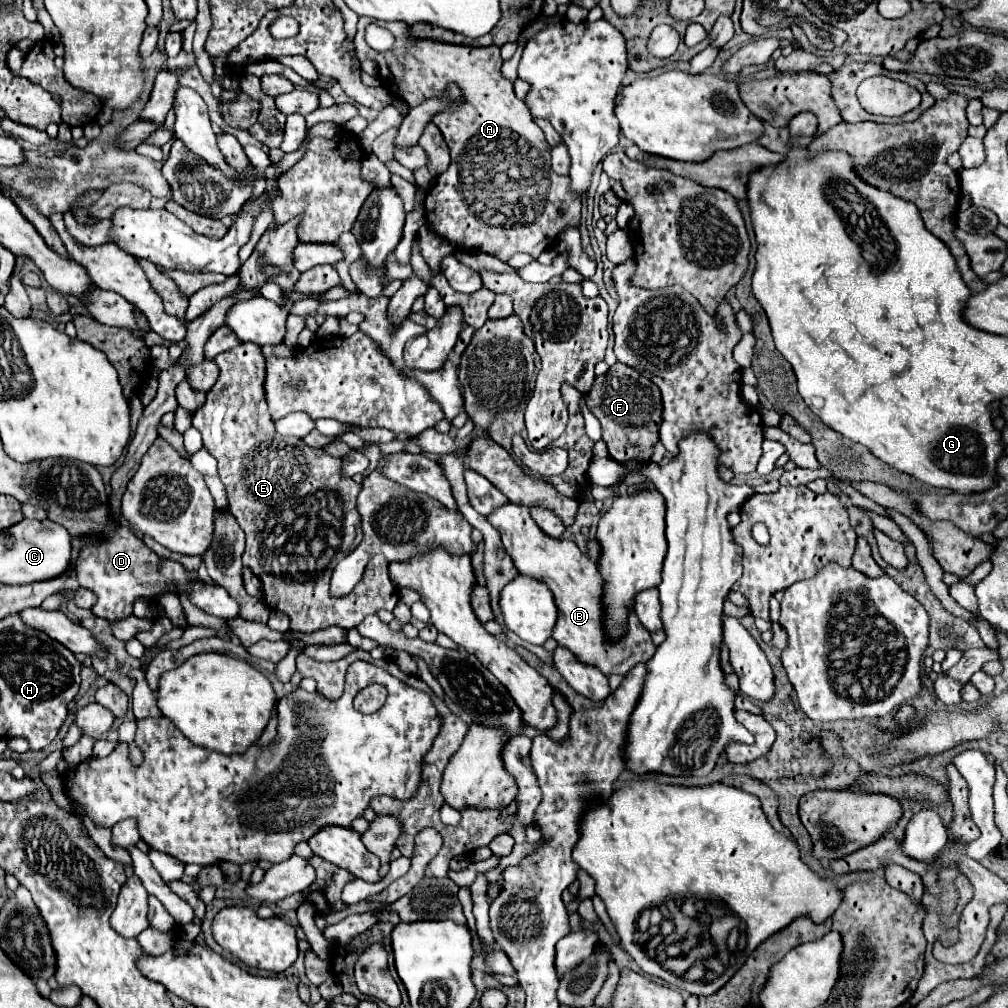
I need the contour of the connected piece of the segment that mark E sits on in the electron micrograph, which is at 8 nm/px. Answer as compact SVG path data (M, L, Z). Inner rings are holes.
M240 343L240 347L220 353L214 361L220 367L220 377L208 391L206 403L194 413L192 425L202 433L206 451L210 451L210 455L218 461L218 473L228 491L230 513L246 533L246 551L242 561L244 567L250 567L260 577L266 605L288 615L290 631L304 633L312 633L330 625L352 629L366 615L374 615L380 609L392 611L398 603L398 591L390 581L389 562L383 555L373 558L373 563L369 563L364 571L364 574L370 575L366 575L366 579L361 580L350 595L330 595L332 569L342 557L346 557L346 553L352 553L362 539L360 515L356 511L356 497L362 485L340 475L340 457L324 455L322 449L308 447L302 439L296 439L296 445L290 441L272 441L276 437L276 429L264 399L266 363L260 353L260 345Z

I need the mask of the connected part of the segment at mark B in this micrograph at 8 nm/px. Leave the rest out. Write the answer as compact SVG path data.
M506 503L498 507L488 517L488 521L500 531L504 549L512 557L520 575L528 575L546 583L554 593L558 607L558 623L554 627L552 637L558 641L560 647L572 651L578 661L598 667L604 675L616 673L622 677L628 675L634 665L646 663L654 655L656 645L652 643L650 633L644 629L644 625L636 619L634 611L628 611L626 633L618 639L608 637L604 629L604 585L598 567L588 561L588 557L576 547L576 543L544 535L544 531L540 531L540 527L536 527L536 523L532 521L530 509L524 505Z

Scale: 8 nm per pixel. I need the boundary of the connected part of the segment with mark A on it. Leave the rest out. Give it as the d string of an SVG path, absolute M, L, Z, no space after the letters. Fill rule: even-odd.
M360 17L360 21L358 21L358 33L356 33L356 37L354 37L356 57L358 57L358 61L372 59L372 61L378 63L378 75L380 75L384 87L386 87L388 91L396 93L394 97L400 97L400 99L404 99L410 107L416 107L416 105L420 105L422 101L426 101L426 99L430 99L430 97L442 95L442 91L448 87L448 83L460 85L460 89L462 89L462 93L464 93L464 107L450 109L450 111L444 111L444 113L440 113L440 115L434 117L434 123L436 123L436 127L440 129L440 133L442 133L442 137L444 137L444 141L446 141L446 145L448 145L448 149L450 149L450 157L452 157L450 167L448 167L442 175L436 177L432 189L426 193L426 203L424 203L424 205L426 205L426 219L428 219L428 223L436 229L438 235L442 235L446 241L450 241L452 245L456 245L456 247L460 247L460 249L462 249L462 247L464 247L464 249L478 249L478 251L482 251L482 253L496 255L498 259L506 261L506 259L510 259L510 257L516 255L516 253L528 253L532 259L538 259L538 255L540 255L542 251L546 251L548 247L554 245L558 233L562 233L562 231L568 229L568 227L580 227L580 209L582 209L580 195L576 195L576 191L570 189L570 179L568 179L568 177L560 177L560 175L556 175L556 173L552 171L552 167L548 167L550 145L548 145L546 139L544 139L542 129L534 123L534 119L532 119L532 115L530 115L526 103L520 101L520 99L514 95L512 83L502 75L502 71L500 71L500 67L502 67L500 47L496 47L496 45L492 45L492 47L462 47L462 45L448 45L448 43L428 41L428 39L418 39L418 41L414 43L412 39L408 39L408 29L410 29L410 27L408 27L406 23L384 23L384 21L378 21L378 25L380 25L380 27L386 27L386 29L394 35L394 39L396 39L394 45L392 45L388 51L378 53L378 51L374 51L372 47L368 47L368 43L364 41L364 29L366 29L366 25L370 25L370 23L374 23L374 21L368 19L368 17ZM560 209L564 211L564 215L558 215Z

